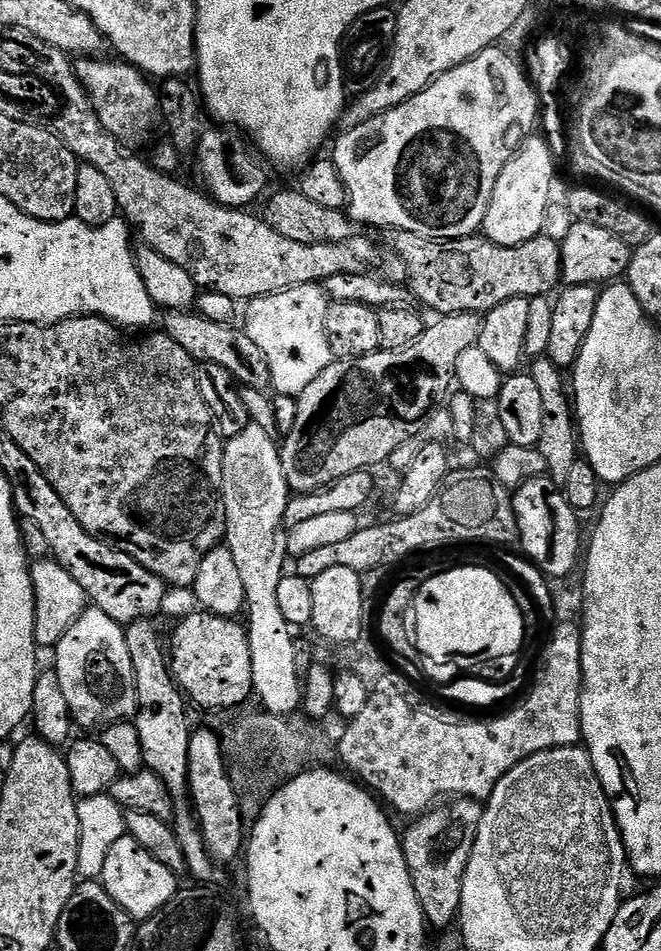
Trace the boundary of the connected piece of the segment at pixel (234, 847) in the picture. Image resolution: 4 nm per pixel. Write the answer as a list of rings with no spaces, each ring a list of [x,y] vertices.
[[[211,727],[195,729],[190,738],[190,762],[188,763],[188,788],[190,802],[194,807],[200,829],[212,857],[221,865],[228,864],[236,855],[241,855],[246,844],[244,819],[240,816],[238,798],[228,777],[224,751],[220,738]]]

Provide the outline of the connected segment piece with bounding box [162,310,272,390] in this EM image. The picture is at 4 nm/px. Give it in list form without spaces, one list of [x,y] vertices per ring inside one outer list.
[[[172,310],[168,316],[162,320],[163,331],[167,332],[186,354],[193,356],[198,362],[206,364],[217,364],[226,366],[230,374],[245,388],[267,389],[271,385],[270,362],[266,362],[266,354],[262,354],[262,349],[258,347],[258,342],[254,342],[247,331],[236,329],[236,326],[229,324],[219,324],[208,321],[206,317],[197,314],[192,310]]]

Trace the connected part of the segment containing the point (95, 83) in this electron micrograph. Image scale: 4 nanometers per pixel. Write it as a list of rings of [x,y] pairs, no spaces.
[[[80,58],[74,64],[76,76],[90,98],[94,114],[98,114],[98,122],[102,122],[105,130],[124,148],[140,150],[143,144],[151,145],[156,127],[159,129],[162,124],[159,91],[139,68],[119,58],[104,59]]]

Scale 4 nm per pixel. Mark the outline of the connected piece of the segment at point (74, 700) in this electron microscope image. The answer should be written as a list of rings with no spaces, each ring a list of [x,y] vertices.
[[[95,606],[85,607],[84,613],[66,630],[54,649],[54,671],[62,682],[66,706],[70,706],[73,725],[103,730],[109,724],[128,722],[138,711],[138,690],[134,682],[134,662],[126,650],[124,628],[110,614]]]

